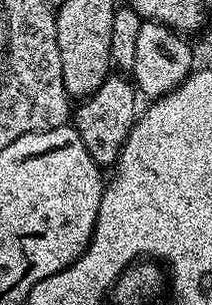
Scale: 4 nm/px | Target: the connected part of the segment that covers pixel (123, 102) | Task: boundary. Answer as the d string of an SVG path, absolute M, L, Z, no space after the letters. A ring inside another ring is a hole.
M121 74L108 75L101 88L87 99L82 99L73 112L73 125L90 156L101 168L112 167L118 161L125 140L139 114L139 94L134 83Z

